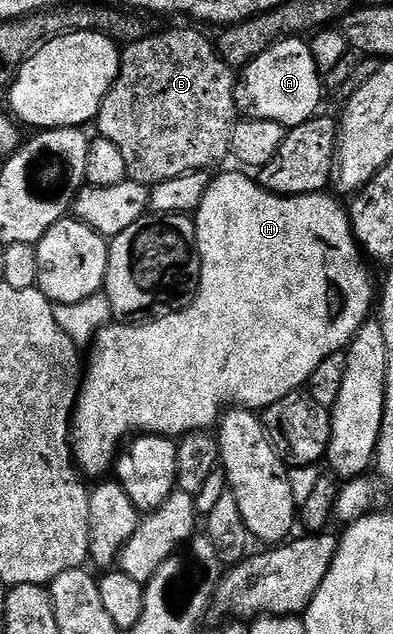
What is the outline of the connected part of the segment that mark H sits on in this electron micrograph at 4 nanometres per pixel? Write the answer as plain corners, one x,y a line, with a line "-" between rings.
248,172
221,173
209,182
209,189
203,197
203,203
195,214
197,227
197,250
201,256
201,284
192,303
183,311
168,313
157,321
147,321
144,325
122,325
110,323
98,330
91,348
87,353
87,368
83,373
81,394
73,409
73,451
77,467
86,478
101,479
105,473
114,468
115,462
123,448
123,442
134,435
156,435
180,439
186,433
209,431
218,424
219,418
227,407
244,407
254,411
264,411
269,406
279,403
287,395
298,392
308,386
311,371
327,359
327,355
342,352
359,331
359,327
370,320
375,309
375,285
373,273
368,269
361,246
353,237
353,224
349,221
348,208
340,205
328,192
299,195
298,197
281,197
278,193
267,191

